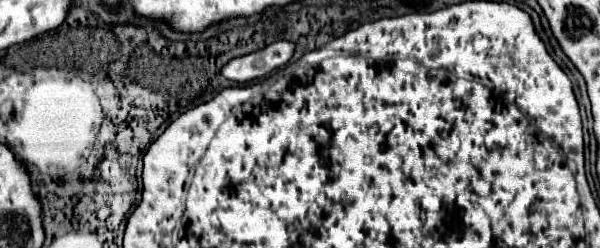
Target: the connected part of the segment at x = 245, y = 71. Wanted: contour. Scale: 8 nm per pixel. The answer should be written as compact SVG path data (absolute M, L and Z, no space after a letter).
M285 40L283 42L273 42L271 46L267 46L259 52L251 52L251 54L233 58L231 62L227 62L221 68L221 74L227 80L247 84L251 80L267 76L271 70L289 62L291 54L293 54L293 44L291 42L285 42Z

